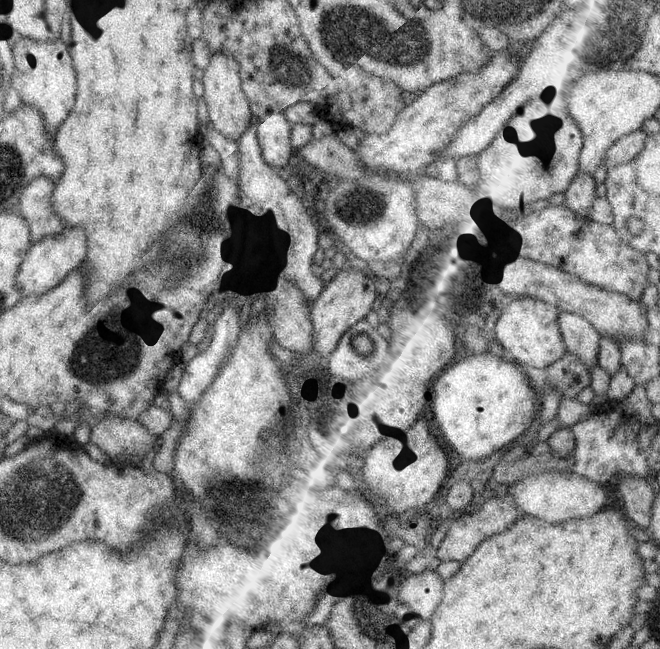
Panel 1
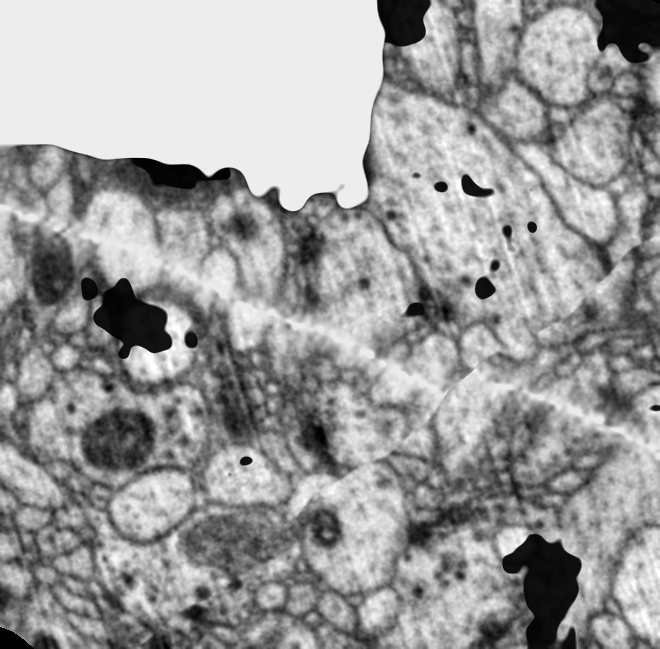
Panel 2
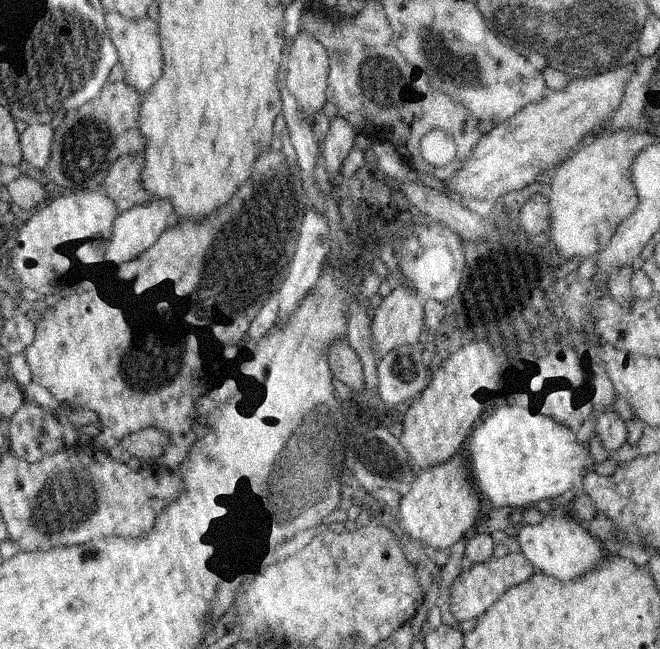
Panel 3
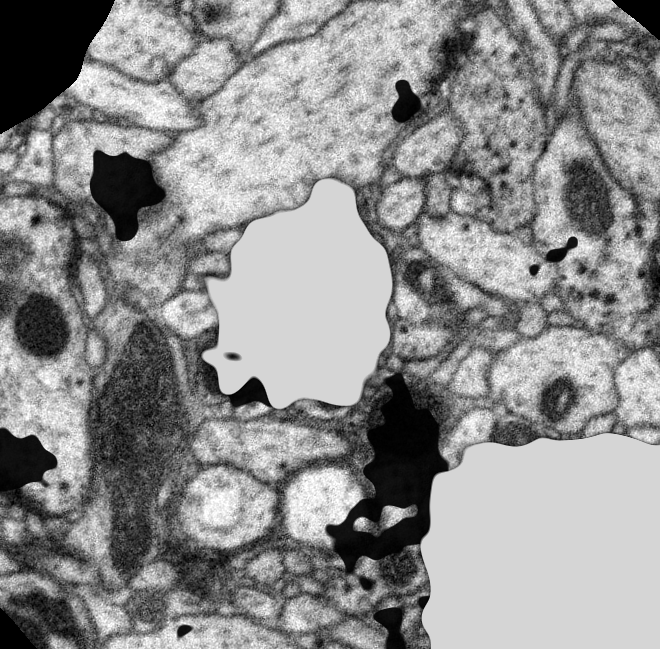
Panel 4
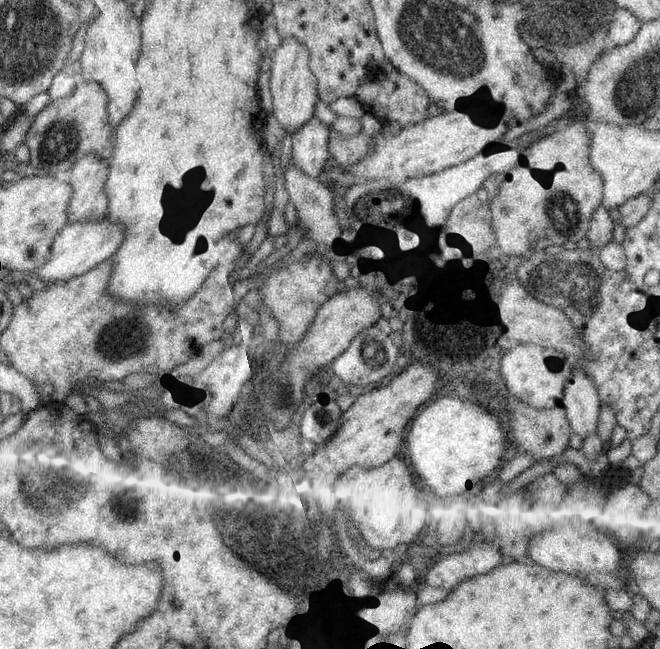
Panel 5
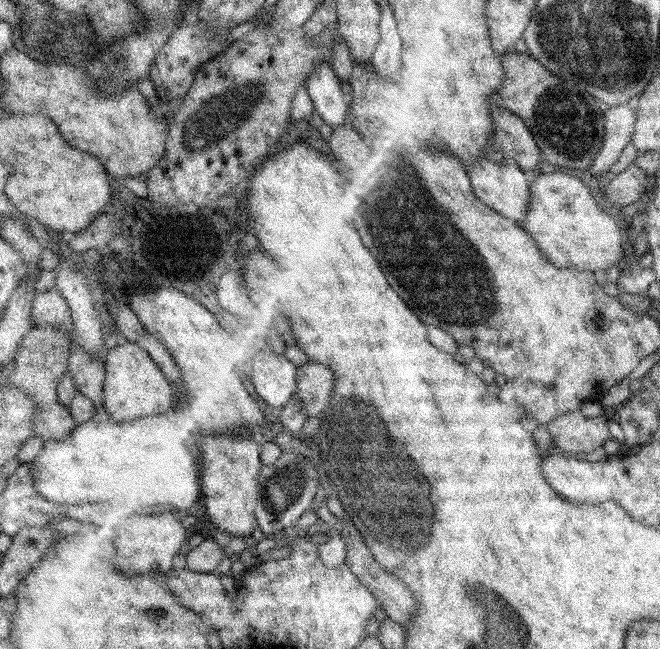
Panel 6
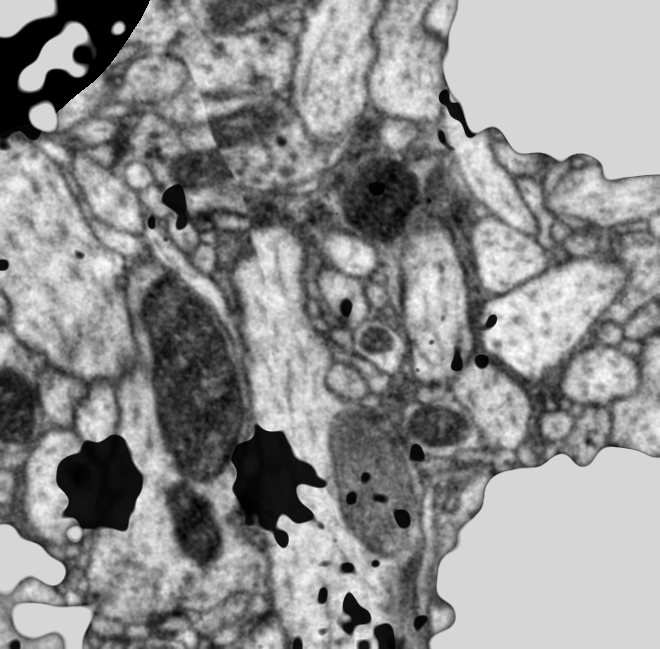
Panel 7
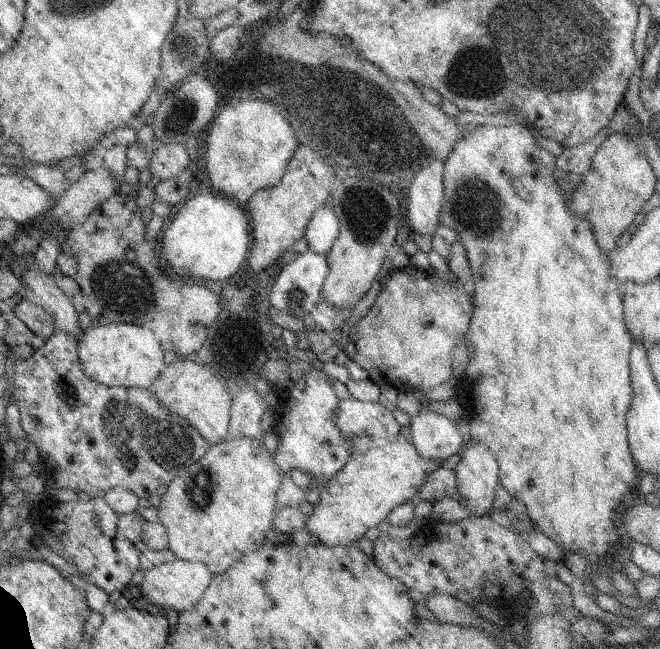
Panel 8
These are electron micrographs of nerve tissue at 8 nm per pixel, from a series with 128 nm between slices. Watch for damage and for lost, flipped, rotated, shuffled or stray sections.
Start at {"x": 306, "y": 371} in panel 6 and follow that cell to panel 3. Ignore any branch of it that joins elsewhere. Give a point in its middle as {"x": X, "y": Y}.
{"x": 347, "y": 368}

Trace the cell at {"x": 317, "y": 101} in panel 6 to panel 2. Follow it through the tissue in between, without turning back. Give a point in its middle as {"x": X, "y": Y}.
{"x": 436, "y": 358}

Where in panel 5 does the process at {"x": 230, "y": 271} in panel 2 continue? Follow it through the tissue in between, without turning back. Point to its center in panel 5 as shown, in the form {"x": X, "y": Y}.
{"x": 321, "y": 420}

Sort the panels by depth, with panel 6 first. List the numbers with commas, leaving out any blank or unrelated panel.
6, 7, 3, 1, 5, 4, 8, 2

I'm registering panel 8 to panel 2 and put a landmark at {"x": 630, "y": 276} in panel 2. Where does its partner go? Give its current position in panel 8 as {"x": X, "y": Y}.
{"x": 609, "y": 486}

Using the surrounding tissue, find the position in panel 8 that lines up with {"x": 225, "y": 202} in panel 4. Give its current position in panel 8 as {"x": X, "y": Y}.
{"x": 513, "y": 289}

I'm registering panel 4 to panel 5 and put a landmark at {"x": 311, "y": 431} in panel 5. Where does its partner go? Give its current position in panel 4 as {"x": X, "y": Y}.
{"x": 238, "y": 416}

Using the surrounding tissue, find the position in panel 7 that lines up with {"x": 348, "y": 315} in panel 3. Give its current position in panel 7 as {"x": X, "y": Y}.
{"x": 300, "y": 341}

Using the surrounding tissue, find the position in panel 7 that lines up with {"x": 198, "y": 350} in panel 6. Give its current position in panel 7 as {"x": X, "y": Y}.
{"x": 434, "y": 272}

